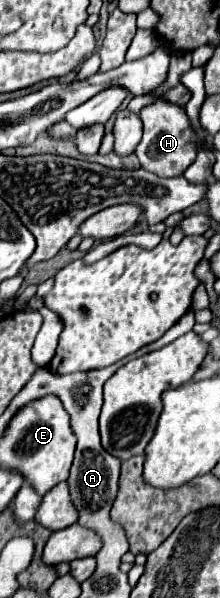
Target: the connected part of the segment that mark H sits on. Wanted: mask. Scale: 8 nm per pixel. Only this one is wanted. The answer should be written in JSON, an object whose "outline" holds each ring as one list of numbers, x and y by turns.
{"outline":[[160,101,152,107,144,107,144,111,140,111,140,119,144,123,144,137,136,147,140,165,158,177,180,177,196,159,196,133,192,131,186,111,172,103]]}

